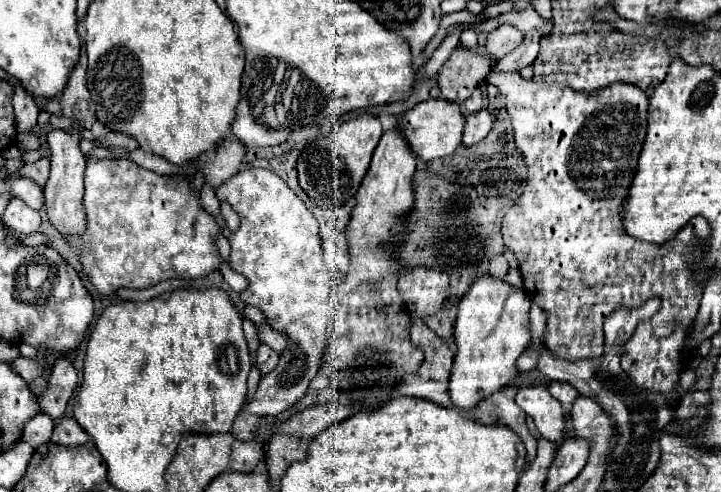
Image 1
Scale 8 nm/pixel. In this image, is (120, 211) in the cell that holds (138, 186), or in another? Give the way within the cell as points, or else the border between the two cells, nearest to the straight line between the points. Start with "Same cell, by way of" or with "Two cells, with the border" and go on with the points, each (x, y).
Same cell, by way of (133, 203)

